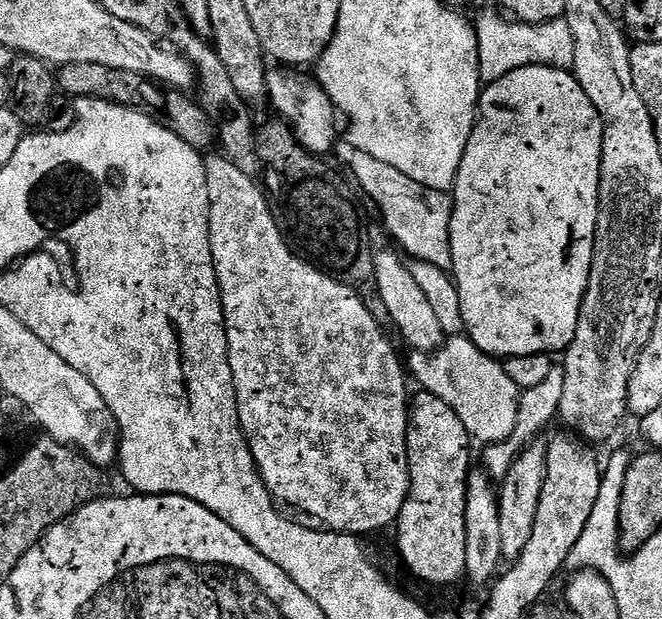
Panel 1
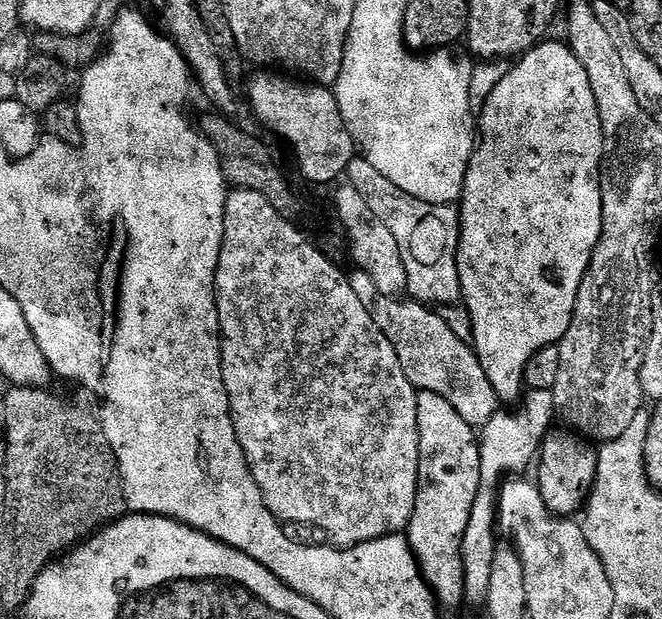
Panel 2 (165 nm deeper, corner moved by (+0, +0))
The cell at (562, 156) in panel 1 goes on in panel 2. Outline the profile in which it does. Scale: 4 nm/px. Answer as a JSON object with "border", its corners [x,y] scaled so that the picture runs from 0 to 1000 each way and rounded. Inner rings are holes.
{"border":[[[823,63],[784,92],[775,102],[779,105],[763,115],[752,139],[746,139],[746,145],[734,158],[730,178],[722,183],[722,231],[704,275],[701,313],[692,325],[695,389],[689,405],[689,422],[698,491],[707,499],[713,515],[711,554],[718,561],[722,585],[728,585],[728,598],[734,598],[734,611],[740,611],[740,624],[746,624],[746,637],[767,656],[778,654],[793,632],[795,585],[801,585],[801,578],[813,565],[844,557],[855,533],[861,533],[867,488],[873,481],[873,462],[879,462],[879,449],[891,430],[891,417],[909,378],[906,263],[912,254],[912,218],[909,191],[903,184],[903,165],[897,165],[897,145],[891,145],[891,126],[885,126],[885,113],[879,113],[879,100],[873,100],[873,94],[856,69],[846,66],[844,71],[834,63]]]}

